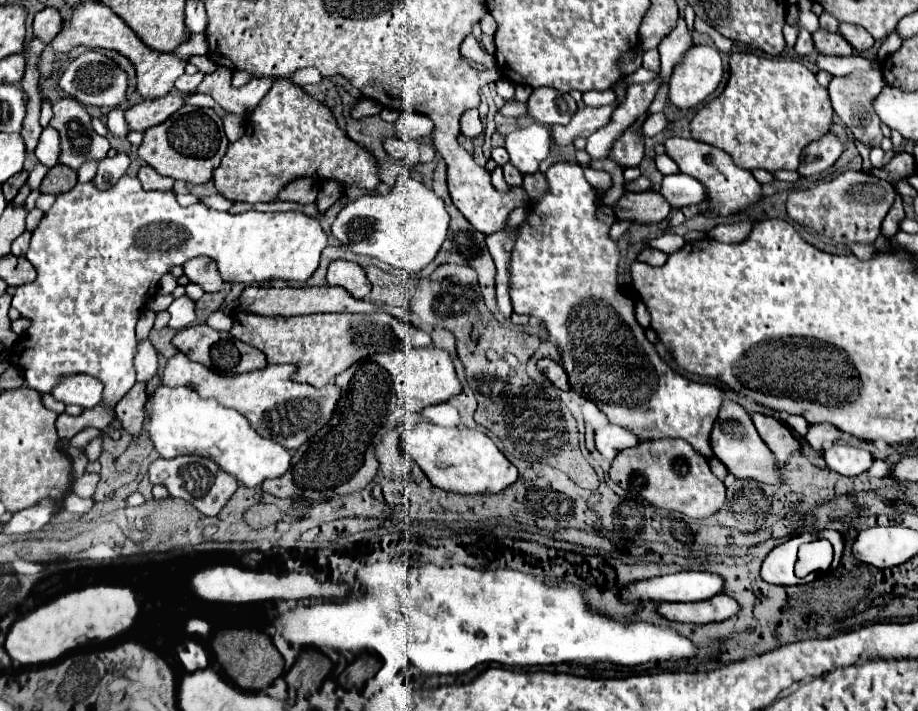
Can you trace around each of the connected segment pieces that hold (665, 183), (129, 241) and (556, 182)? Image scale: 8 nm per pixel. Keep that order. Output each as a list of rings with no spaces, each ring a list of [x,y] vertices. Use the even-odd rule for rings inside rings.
[[[684,173],[666,175],[662,179],[660,193],[664,195],[664,199],[668,199],[670,207],[674,207],[674,209],[680,209],[686,205],[698,205],[698,203],[706,201],[706,191],[700,185],[700,181],[692,179],[690,175],[684,175]]]
[[[124,175],[112,189],[108,191],[96,191],[96,187],[92,187],[92,183],[76,183],[74,189],[70,189],[68,193],[62,193],[56,197],[56,203],[52,205],[52,209],[42,217],[40,225],[36,227],[36,231],[32,233],[32,241],[30,241],[30,249],[26,253],[26,259],[34,265],[36,269],[36,279],[32,283],[20,285],[16,287],[16,293],[12,297],[12,307],[16,307],[20,311],[22,317],[30,319],[30,327],[26,331],[26,339],[22,339],[20,343],[16,343],[10,351],[8,351],[8,361],[16,367],[22,369],[26,385],[30,389],[36,389],[40,393],[52,393],[52,389],[60,383],[62,375],[78,375],[78,373],[86,373],[86,375],[94,375],[96,379],[100,379],[104,385],[103,400],[101,405],[106,405],[114,410],[116,403],[130,391],[130,387],[136,383],[136,371],[134,371],[134,355],[136,355],[136,321],[140,317],[140,311],[144,309],[144,305],[148,303],[148,299],[154,295],[154,285],[158,285],[160,277],[164,273],[168,273],[174,265],[184,265],[188,259],[194,257],[210,257],[224,283],[244,283],[244,285],[268,285],[272,281],[308,281],[312,277],[312,273],[318,269],[320,265],[320,253],[326,247],[326,233],[322,231],[320,223],[316,217],[308,217],[304,213],[296,213],[296,211],[288,211],[288,213],[258,213],[258,211],[246,211],[240,215],[230,215],[230,213],[220,213],[214,209],[204,207],[202,203],[194,203],[188,207],[180,207],[174,193],[172,191],[144,191],[140,181],[136,177],[128,177]]]
[[[556,163],[546,171],[546,177],[550,191],[538,199],[538,203],[530,205],[528,219],[520,227],[520,235],[512,251],[510,297],[514,311],[534,315],[546,325],[550,339],[560,347],[564,359],[562,367],[568,373],[572,389],[582,393],[582,397],[590,399],[600,411],[604,411],[610,423],[632,431],[638,441],[664,437],[684,439],[700,455],[712,459],[714,453],[710,449],[710,431],[722,405],[722,391],[716,385],[688,381],[686,377],[674,373],[658,357],[654,345],[646,341],[644,329],[636,323],[634,317],[634,301],[626,299],[618,291],[618,247],[616,241],[608,237],[610,227],[596,219],[596,195],[592,185],[586,183],[582,167],[572,163]]]

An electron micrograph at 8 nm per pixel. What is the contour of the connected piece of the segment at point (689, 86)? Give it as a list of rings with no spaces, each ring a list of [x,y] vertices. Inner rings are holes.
[[[694,45],[684,63],[680,63],[670,79],[670,103],[678,109],[692,109],[702,103],[722,79],[724,67],[714,47]]]

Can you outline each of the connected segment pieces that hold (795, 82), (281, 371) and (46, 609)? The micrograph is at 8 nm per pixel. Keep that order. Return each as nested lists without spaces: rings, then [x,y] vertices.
[[[732,53],[730,77],[724,91],[694,115],[690,131],[692,139],[732,155],[734,163],[742,169],[796,171],[804,147],[830,131],[832,115],[828,89],[818,85],[804,63]]]
[[[176,353],[166,363],[162,383],[168,387],[190,387],[200,397],[214,397],[220,405],[236,409],[240,415],[244,415],[260,437],[272,439],[288,451],[296,451],[300,443],[306,443],[322,425],[328,423],[328,417],[332,417],[332,411],[336,407],[336,399],[340,397],[340,387],[328,383],[322,389],[316,389],[308,383],[294,383],[290,379],[292,371],[292,365],[268,363],[264,369],[226,377],[210,371],[200,363],[190,361],[184,353]]]
[[[90,585],[80,591],[64,593],[20,617],[6,637],[6,651],[20,665],[48,665],[60,659],[66,651],[92,641],[106,643],[122,635],[134,625],[136,615],[138,603],[128,587]]]

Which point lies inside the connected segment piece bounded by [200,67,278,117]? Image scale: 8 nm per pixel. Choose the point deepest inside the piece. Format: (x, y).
(238, 101)

